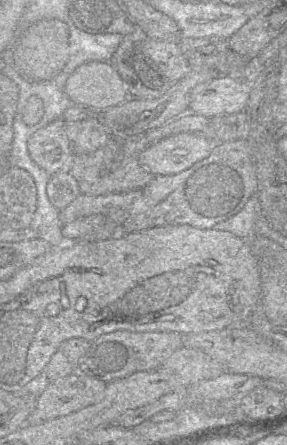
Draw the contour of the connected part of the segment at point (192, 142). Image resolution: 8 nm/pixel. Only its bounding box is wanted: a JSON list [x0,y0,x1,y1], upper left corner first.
[138,133,216,176]

